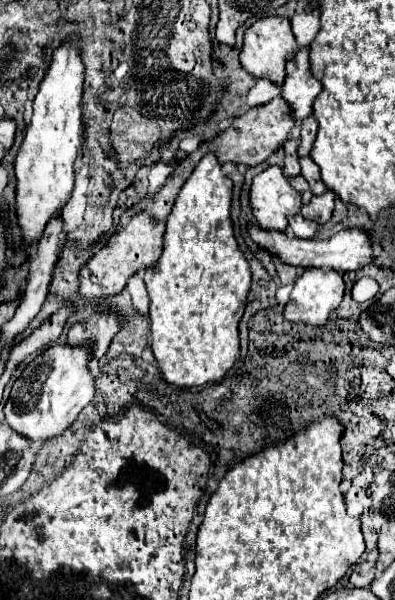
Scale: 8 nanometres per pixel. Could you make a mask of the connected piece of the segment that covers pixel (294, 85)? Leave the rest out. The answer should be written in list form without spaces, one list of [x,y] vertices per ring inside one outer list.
[[[309,47],[299,49],[297,57],[287,63],[287,77],[281,97],[289,103],[291,117],[301,121],[313,113],[313,101],[321,93],[321,83],[309,73]]]

